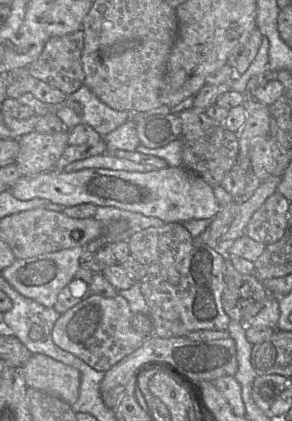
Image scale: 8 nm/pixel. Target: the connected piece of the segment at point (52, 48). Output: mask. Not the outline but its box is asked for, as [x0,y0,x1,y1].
[27,33,85,95]

